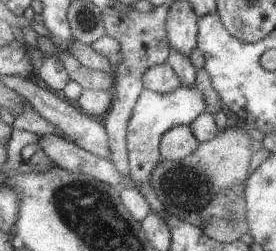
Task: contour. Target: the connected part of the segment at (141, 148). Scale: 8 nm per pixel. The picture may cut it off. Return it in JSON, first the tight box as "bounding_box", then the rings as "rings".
{"bounding_box":[126,85,205,220],"rings":[[[181,85],[167,94],[159,94],[143,88],[142,92],[137,96],[135,104],[133,104],[133,110],[131,110],[126,127],[126,154],[129,178],[133,178],[133,182],[139,186],[138,192],[147,201],[150,211],[156,212],[163,220],[165,218],[164,207],[157,200],[157,196],[149,184],[149,174],[153,170],[153,166],[161,160],[159,140],[167,130],[171,130],[178,125],[188,126],[197,116],[204,112],[205,100],[203,100],[201,92],[196,88],[187,88],[187,86]]]}

